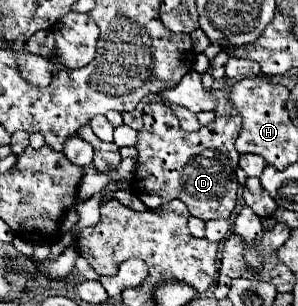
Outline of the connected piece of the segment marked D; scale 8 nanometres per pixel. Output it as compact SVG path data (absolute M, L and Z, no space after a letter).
M149 102L143 108L143 128L137 132L137 172L133 178L133 194L147 204L149 208L157 208L173 198L179 198L187 204L191 216L201 220L213 218L229 218L237 194L237 162L239 156L235 150L235 140L243 128L243 118L239 114L233 116L217 116L211 124L201 126L197 132L185 132L175 112L161 104Z

